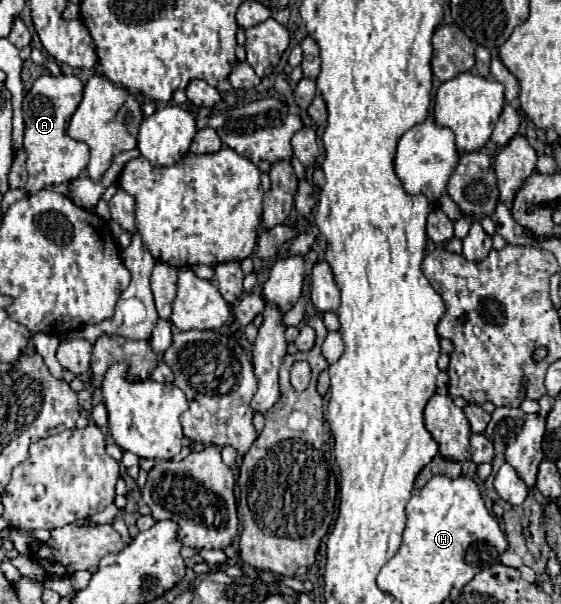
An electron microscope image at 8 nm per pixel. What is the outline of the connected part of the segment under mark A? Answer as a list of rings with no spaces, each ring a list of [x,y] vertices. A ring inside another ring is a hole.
[[[40,76],[34,80],[30,92],[24,96],[22,112],[24,112],[24,150],[26,150],[26,196],[36,194],[38,190],[70,182],[80,176],[80,172],[88,166],[88,146],[72,140],[66,134],[66,126],[70,116],[78,108],[82,100],[84,84],[76,76]]]

